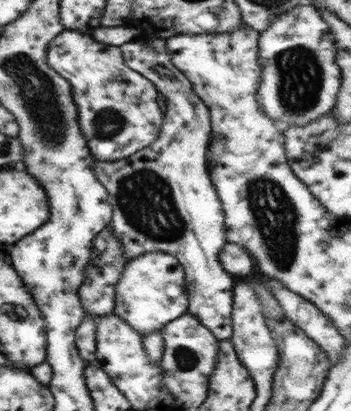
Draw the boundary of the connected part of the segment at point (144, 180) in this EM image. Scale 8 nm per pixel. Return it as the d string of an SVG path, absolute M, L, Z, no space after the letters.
M145 36L128 44L121 44L124 62L136 72L150 79L164 96L166 114L163 116L160 134L152 145L139 150L128 158L114 162L93 160L91 167L102 186L106 187L109 203L113 209L112 229L114 237L122 243L122 253L126 259L134 259L142 254L160 252L178 259L186 275L187 312L198 320L219 340L229 340L233 333L232 309L233 291L239 281L223 269L219 261L226 239L224 211L207 169L207 152L211 142L211 115L209 108L194 92L189 78L172 62L166 40L155 36Z

